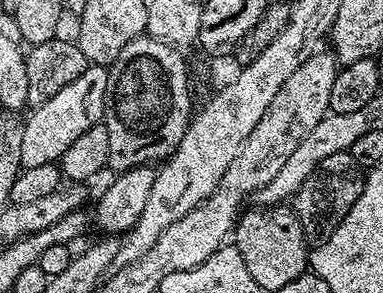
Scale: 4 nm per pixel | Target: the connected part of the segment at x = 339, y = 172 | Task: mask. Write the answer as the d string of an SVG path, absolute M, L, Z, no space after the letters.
M348 151L331 153L331 157L319 161L319 165L311 169L311 177L303 181L303 185L291 200L293 212L297 214L297 220L303 225L306 243L316 245L327 241L331 233L339 229L351 205L359 201L359 193L363 193L365 177L366 172L359 165L355 165L355 157L351 157Z

